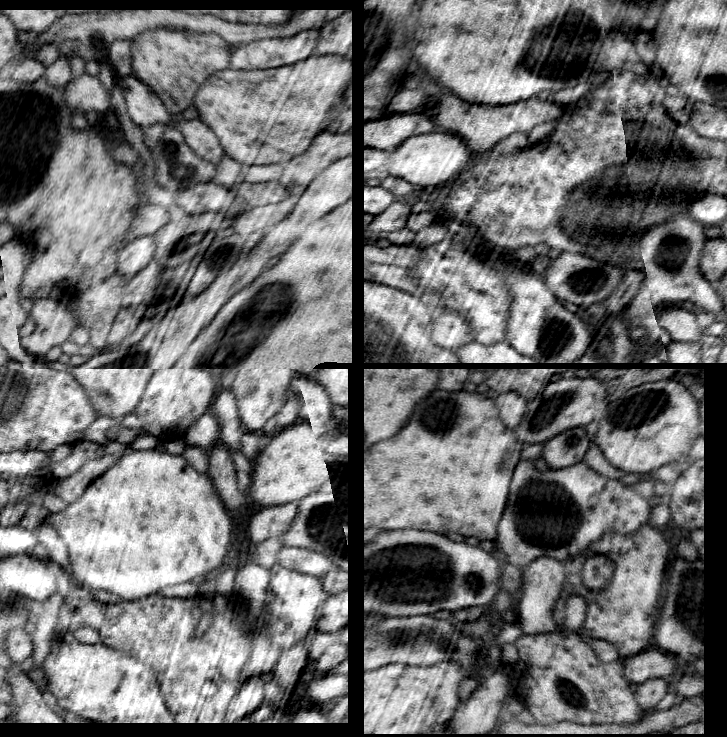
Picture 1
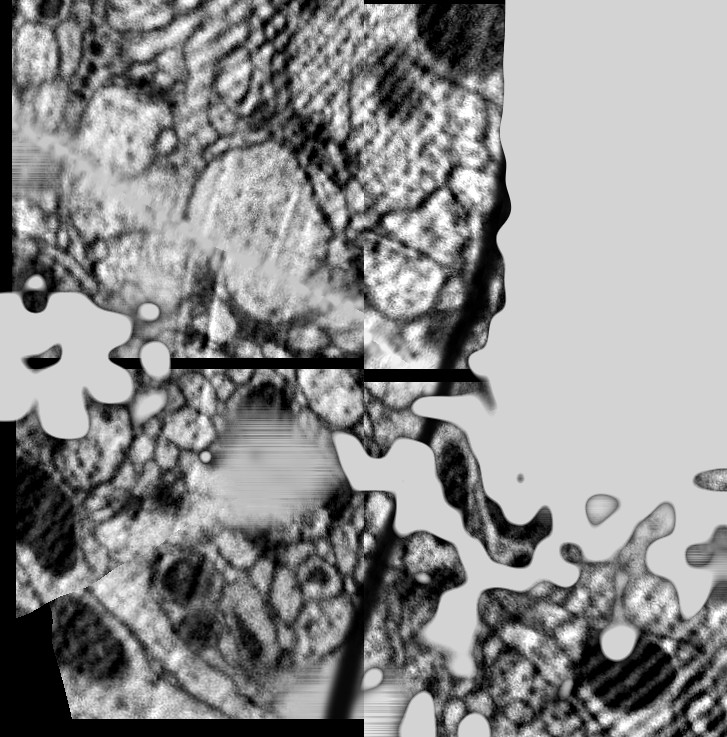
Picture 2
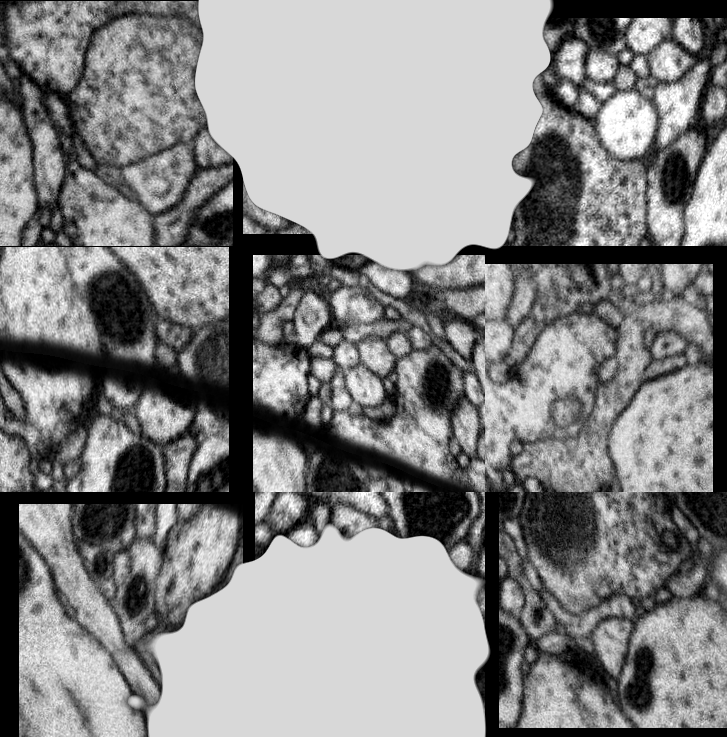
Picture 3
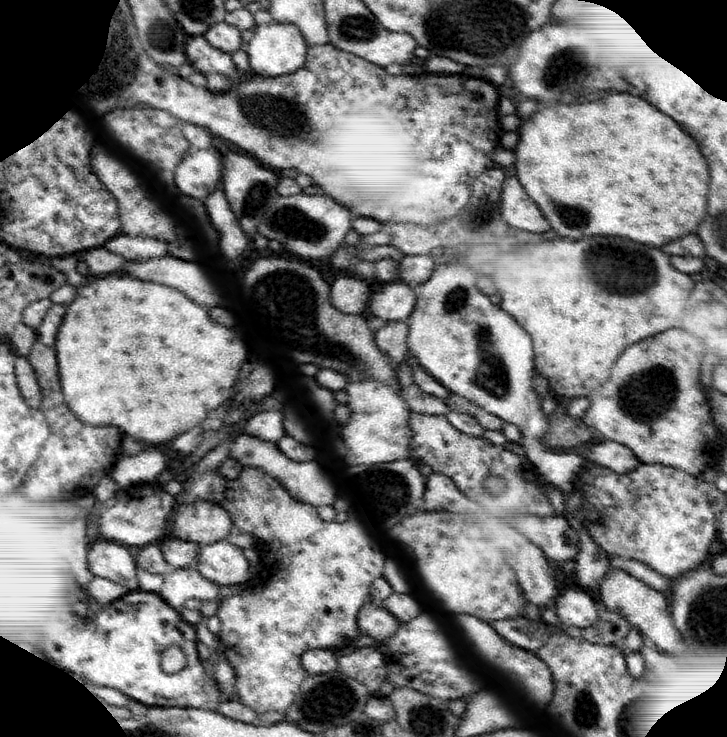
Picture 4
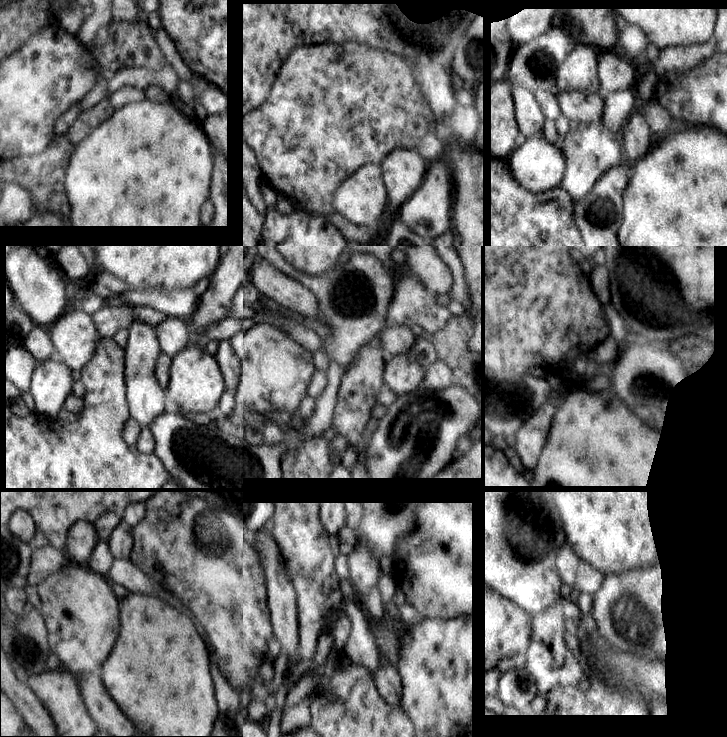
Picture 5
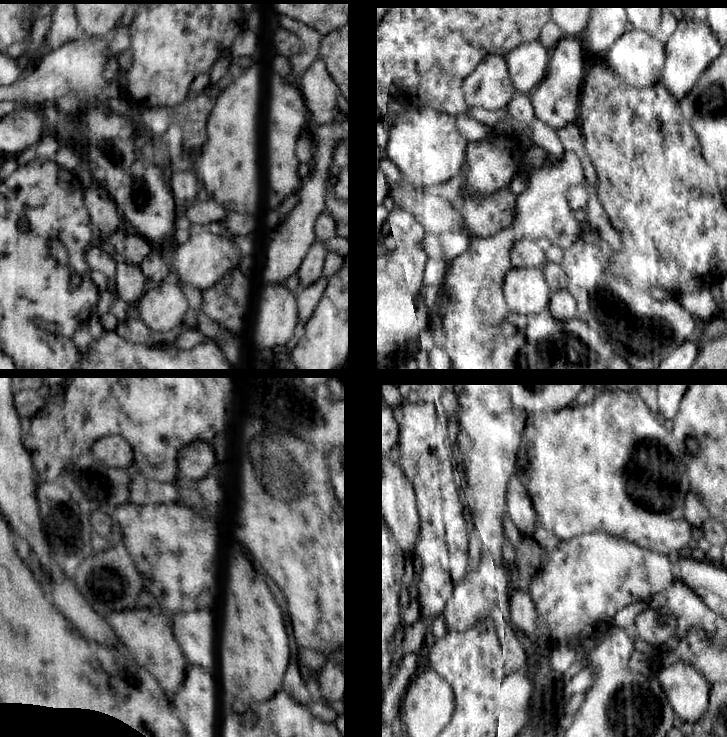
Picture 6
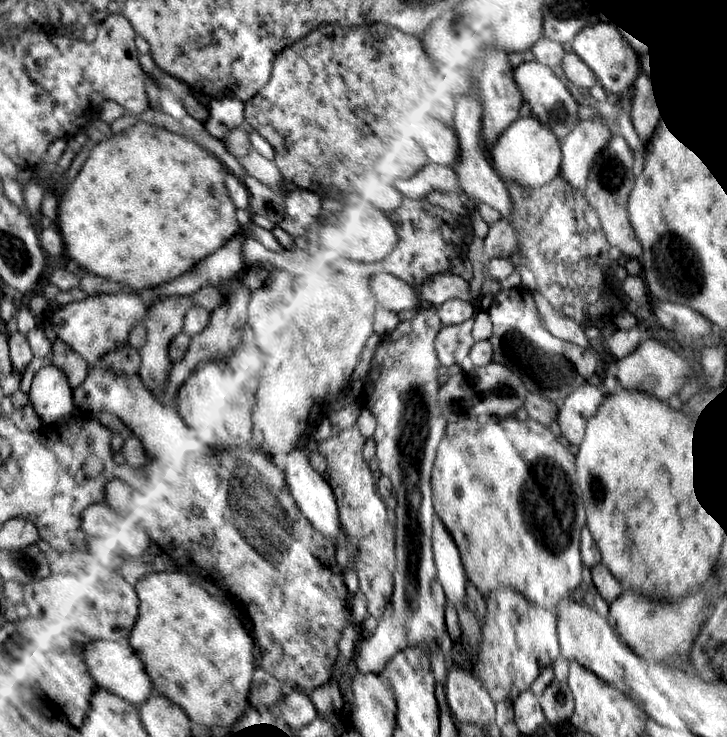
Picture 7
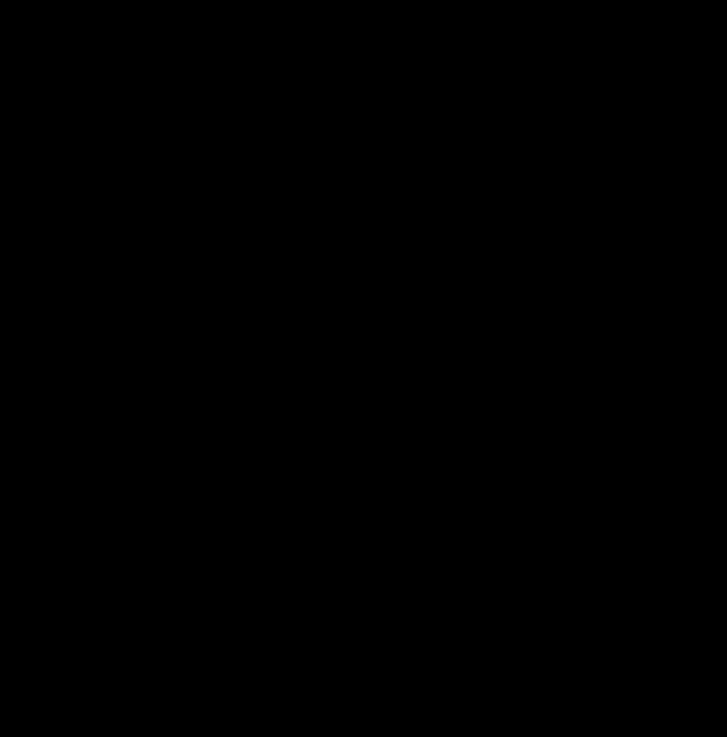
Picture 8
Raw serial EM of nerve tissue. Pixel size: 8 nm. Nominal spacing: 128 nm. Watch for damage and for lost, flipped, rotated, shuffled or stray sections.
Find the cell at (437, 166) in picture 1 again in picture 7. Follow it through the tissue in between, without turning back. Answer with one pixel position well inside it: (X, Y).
(531, 153)

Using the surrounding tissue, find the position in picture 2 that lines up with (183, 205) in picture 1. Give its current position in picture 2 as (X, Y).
(273, 590)

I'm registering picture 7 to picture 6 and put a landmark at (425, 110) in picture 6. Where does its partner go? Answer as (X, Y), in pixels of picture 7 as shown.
(338, 198)

